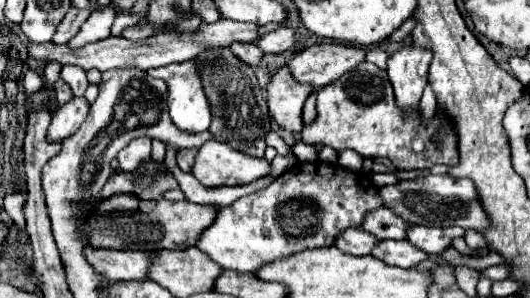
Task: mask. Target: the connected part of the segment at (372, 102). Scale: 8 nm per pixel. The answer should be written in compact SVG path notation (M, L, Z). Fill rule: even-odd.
M367 61L317 91L317 119L309 127L303 127L301 137L311 145L321 143L337 151L353 149L361 157L385 157L393 161L397 169L429 169L441 163L441 151L445 165L453 167L453 163L457 163L457 131L453 119L449 119L439 105L433 119L421 119L419 107L413 111L401 111L395 103L387 73ZM415 137L421 137L425 143L425 151L419 151L417 155L411 147Z

